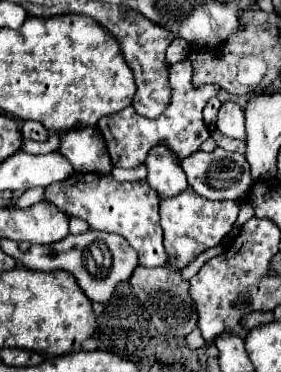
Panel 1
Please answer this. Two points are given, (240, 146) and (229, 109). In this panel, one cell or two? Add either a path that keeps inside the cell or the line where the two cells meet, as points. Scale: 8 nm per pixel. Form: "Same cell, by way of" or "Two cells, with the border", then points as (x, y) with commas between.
Two cells, with the border (216, 129), (219, 129), (219, 132), (221, 132), (221, 134), (224, 134), (226, 137), (232, 139), (246, 140)

